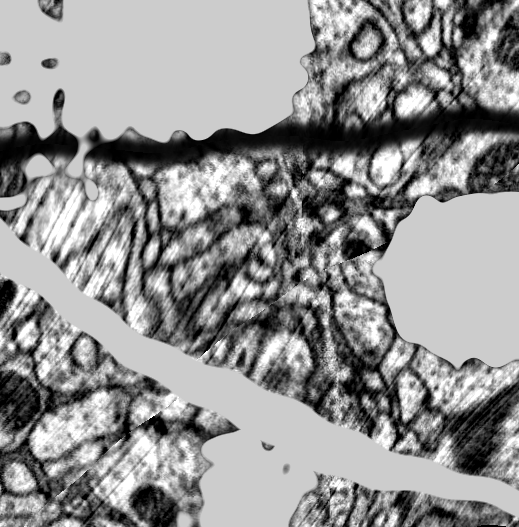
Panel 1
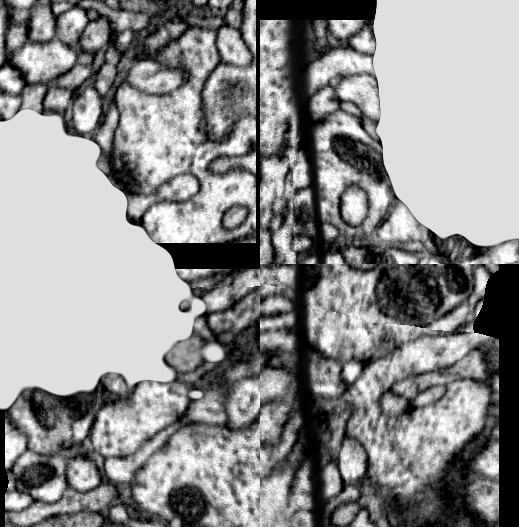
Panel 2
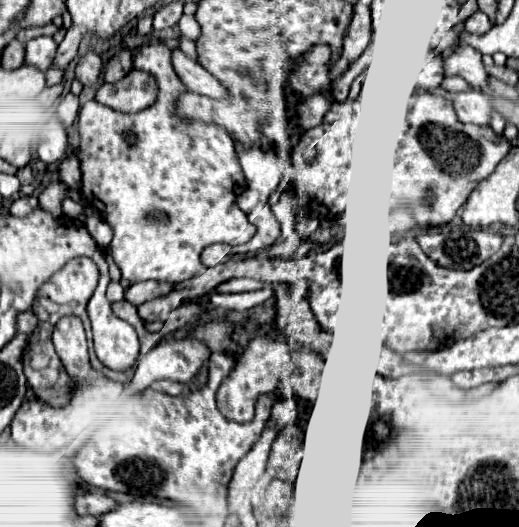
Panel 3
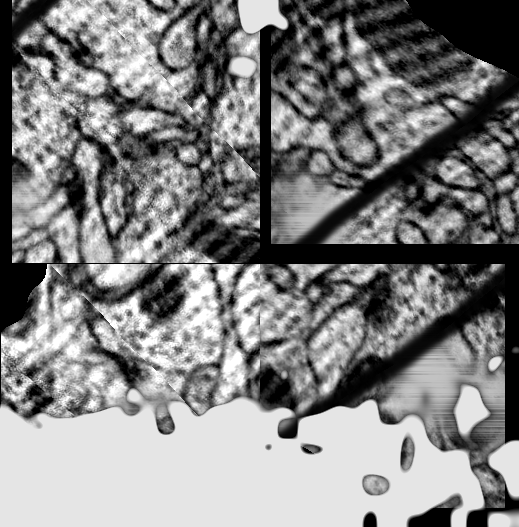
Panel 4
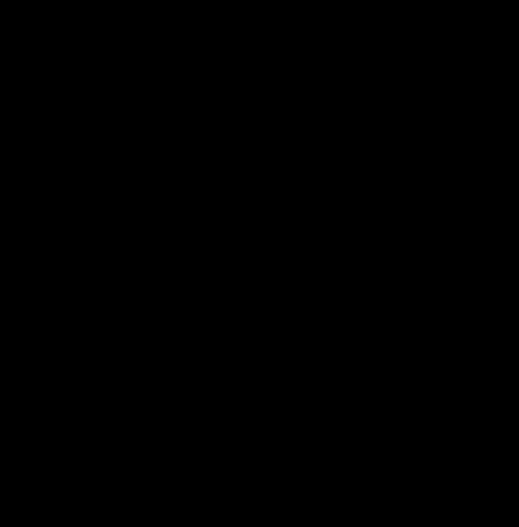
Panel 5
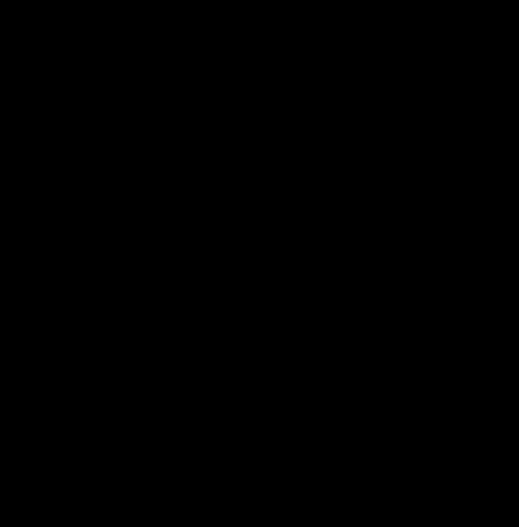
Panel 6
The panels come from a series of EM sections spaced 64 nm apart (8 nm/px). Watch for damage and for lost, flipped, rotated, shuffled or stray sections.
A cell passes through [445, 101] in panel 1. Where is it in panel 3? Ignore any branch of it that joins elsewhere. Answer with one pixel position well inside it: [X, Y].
[506, 75]

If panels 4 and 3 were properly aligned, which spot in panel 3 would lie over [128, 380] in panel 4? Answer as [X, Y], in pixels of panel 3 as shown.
[234, 470]

